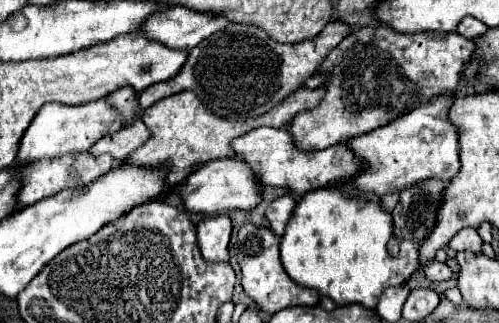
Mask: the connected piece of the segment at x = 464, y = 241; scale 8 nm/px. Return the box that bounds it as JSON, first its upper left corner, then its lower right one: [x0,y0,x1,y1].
[449,228,483,254]

